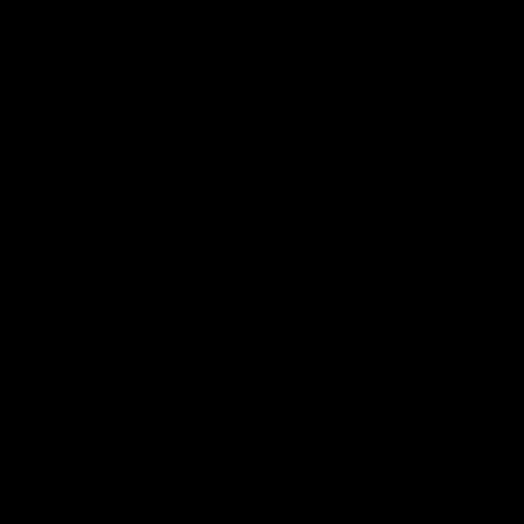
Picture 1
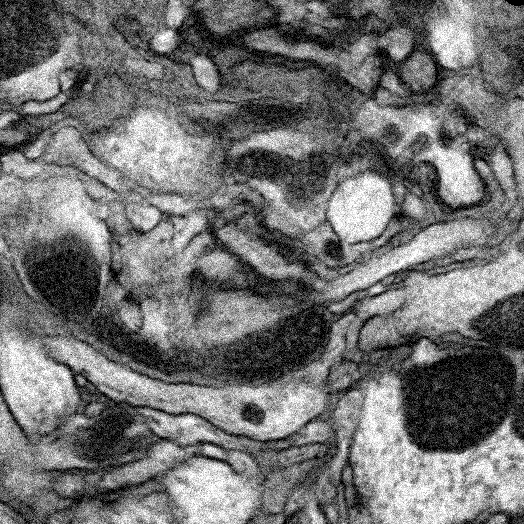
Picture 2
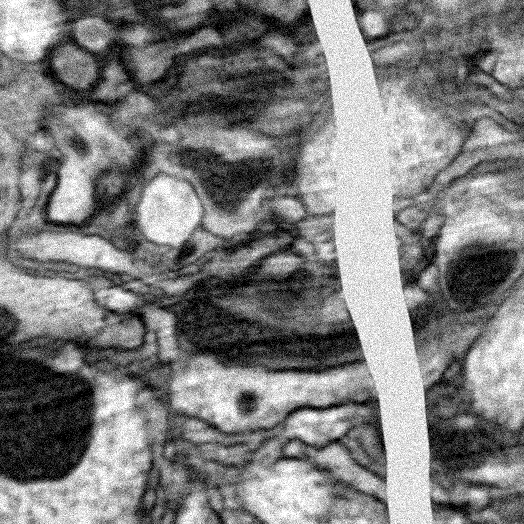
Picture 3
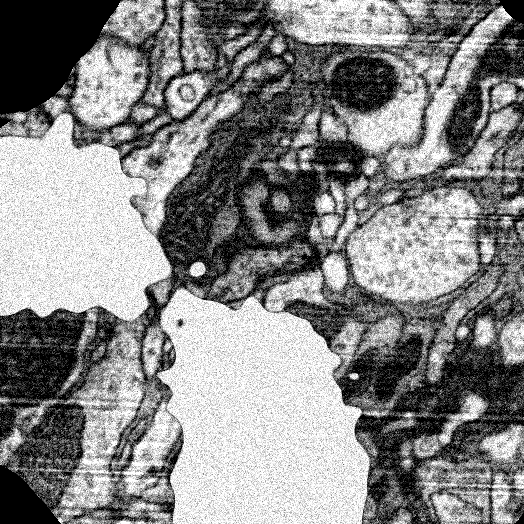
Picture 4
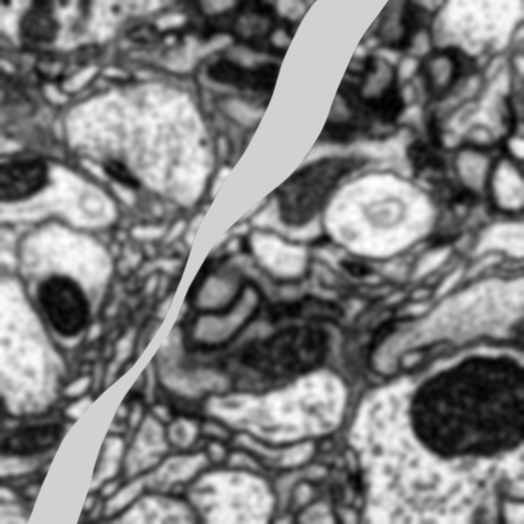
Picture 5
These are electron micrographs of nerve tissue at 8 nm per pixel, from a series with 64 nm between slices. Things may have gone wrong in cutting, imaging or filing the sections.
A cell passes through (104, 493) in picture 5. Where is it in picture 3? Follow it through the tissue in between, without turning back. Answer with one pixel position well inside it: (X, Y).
(457, 493)

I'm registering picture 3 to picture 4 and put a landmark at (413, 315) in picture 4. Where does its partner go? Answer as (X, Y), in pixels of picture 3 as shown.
(306, 106)

